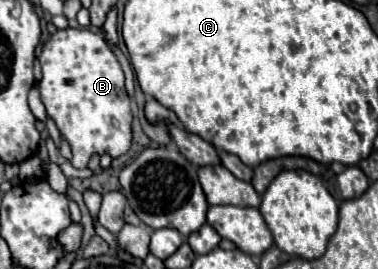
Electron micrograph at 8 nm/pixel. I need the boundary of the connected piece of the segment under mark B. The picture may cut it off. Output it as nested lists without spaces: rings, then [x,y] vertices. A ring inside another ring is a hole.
[[[67,27],[51,35],[51,39],[45,43],[41,55],[39,55],[43,77],[39,81],[39,93],[41,101],[47,109],[47,115],[55,121],[57,129],[61,131],[63,139],[69,143],[73,151],[73,167],[85,169],[87,161],[93,155],[107,153],[111,159],[117,159],[125,155],[133,141],[133,111],[131,111],[131,99],[123,85],[123,69],[103,37],[97,31],[83,29],[83,27]]]

